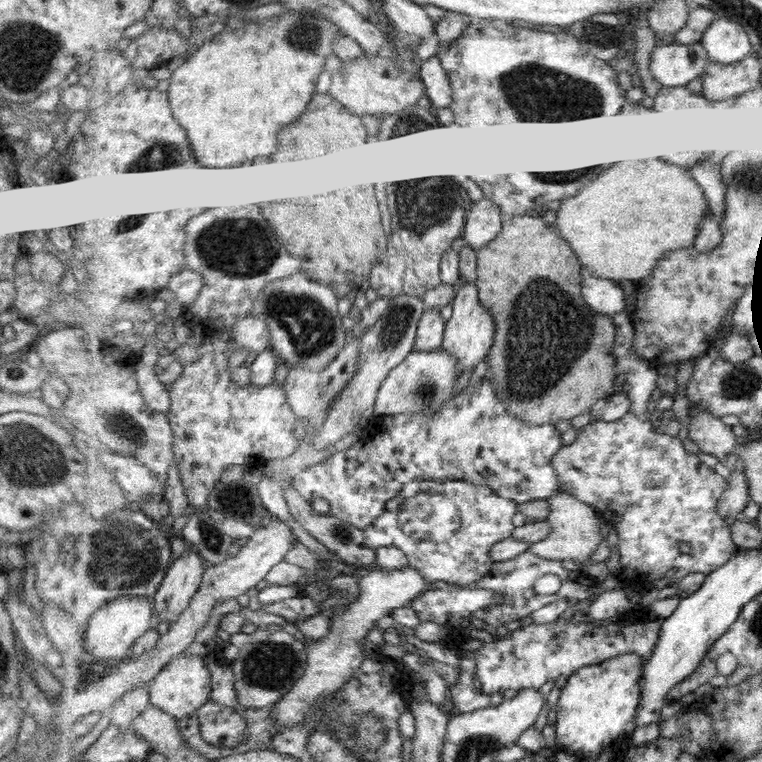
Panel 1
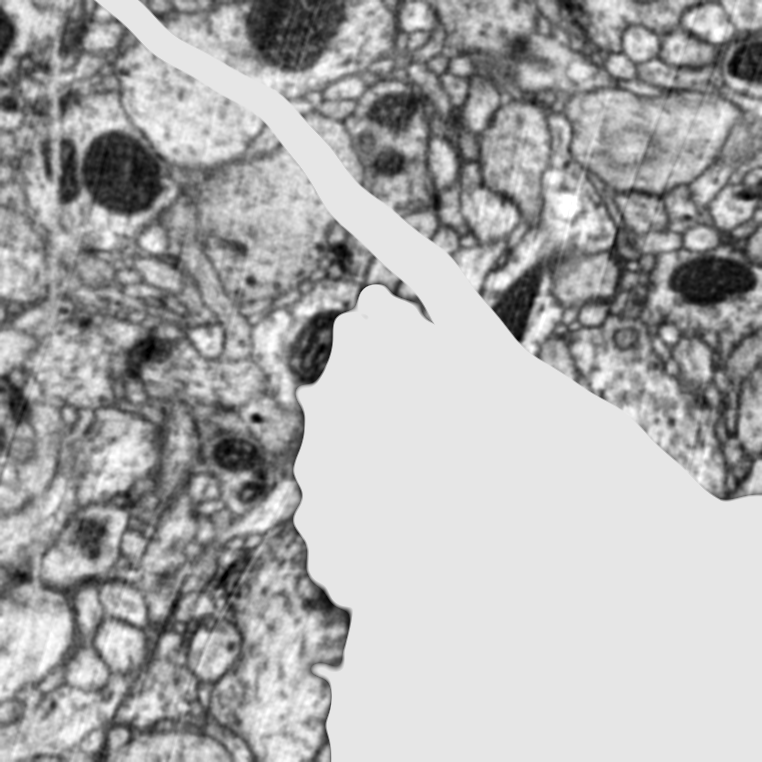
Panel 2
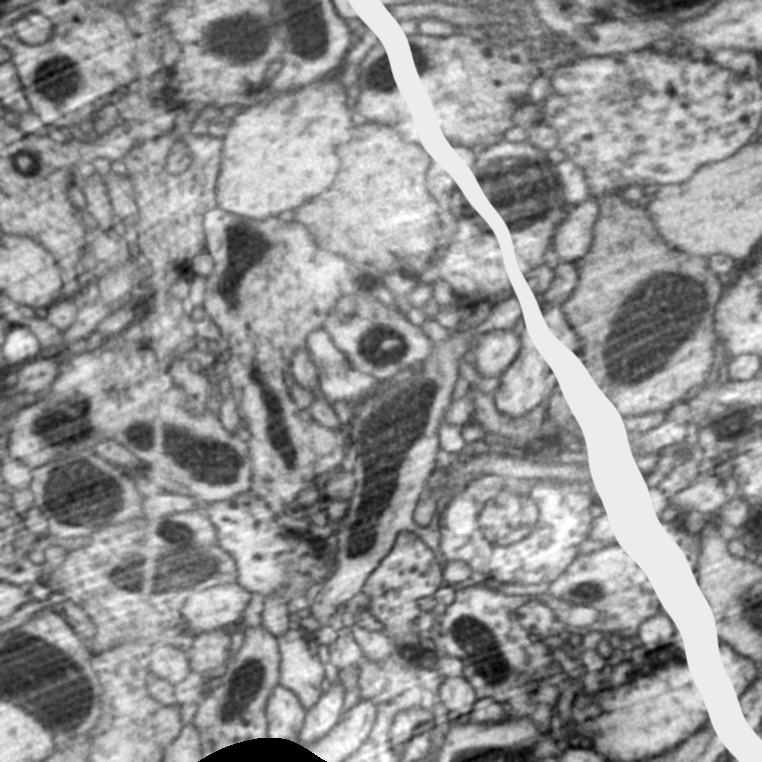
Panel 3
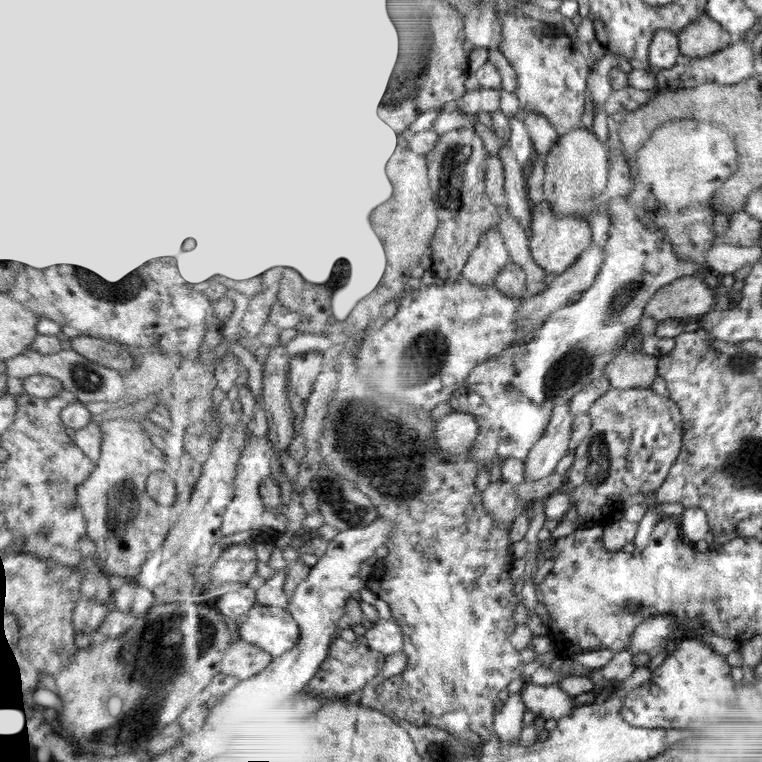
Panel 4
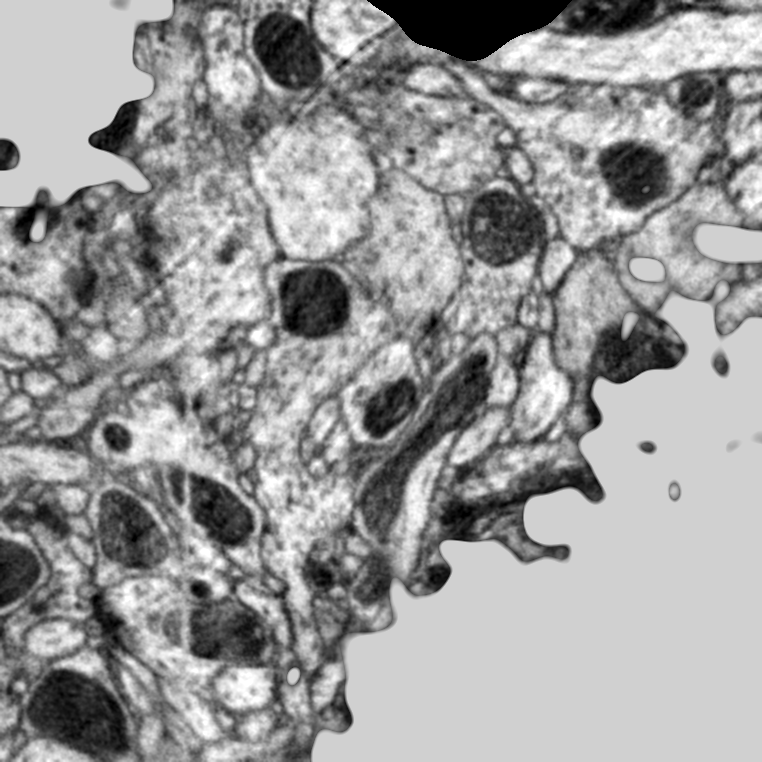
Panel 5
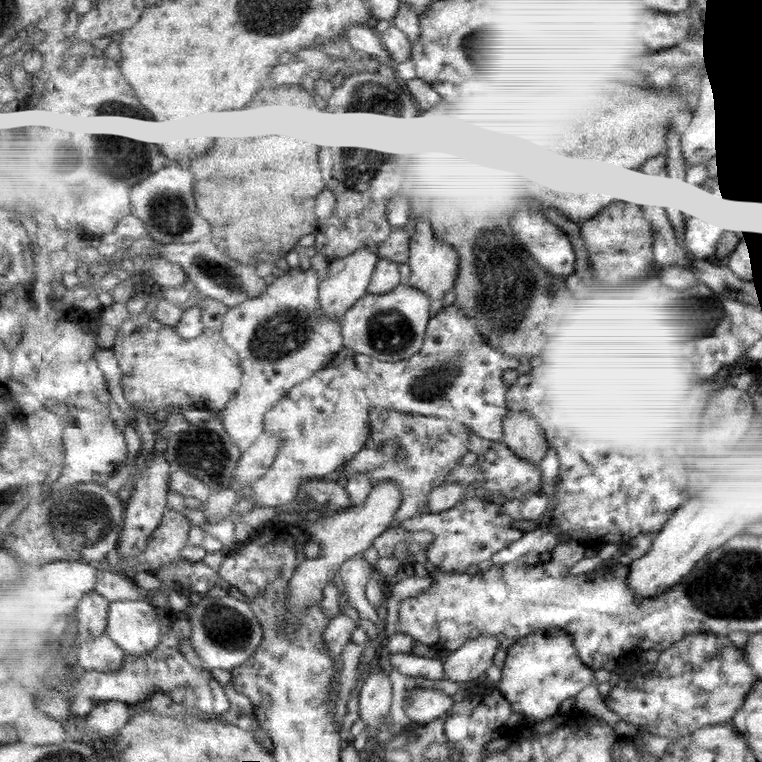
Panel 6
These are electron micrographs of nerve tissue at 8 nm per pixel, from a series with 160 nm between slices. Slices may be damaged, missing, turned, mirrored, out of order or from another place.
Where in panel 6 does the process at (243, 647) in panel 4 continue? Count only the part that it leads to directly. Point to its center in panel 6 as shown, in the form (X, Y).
(102, 655)

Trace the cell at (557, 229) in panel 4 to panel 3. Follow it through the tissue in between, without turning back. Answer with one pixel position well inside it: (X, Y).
(535, 376)

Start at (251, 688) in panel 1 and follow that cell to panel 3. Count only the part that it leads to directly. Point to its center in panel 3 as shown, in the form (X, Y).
(325, 715)

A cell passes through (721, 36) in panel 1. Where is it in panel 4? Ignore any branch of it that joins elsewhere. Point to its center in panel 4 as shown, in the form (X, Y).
(727, 8)

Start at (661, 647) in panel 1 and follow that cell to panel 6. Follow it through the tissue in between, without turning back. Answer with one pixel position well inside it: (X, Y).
(707, 523)

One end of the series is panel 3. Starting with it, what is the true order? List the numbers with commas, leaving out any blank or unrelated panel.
3, 5, 1, 6, 2, 4

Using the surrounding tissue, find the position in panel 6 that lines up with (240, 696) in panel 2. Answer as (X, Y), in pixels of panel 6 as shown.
(258, 678)

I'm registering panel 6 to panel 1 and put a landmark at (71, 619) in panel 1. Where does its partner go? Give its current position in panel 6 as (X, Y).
(28, 570)

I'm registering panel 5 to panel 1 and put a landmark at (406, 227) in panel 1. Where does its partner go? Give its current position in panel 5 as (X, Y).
(482, 257)

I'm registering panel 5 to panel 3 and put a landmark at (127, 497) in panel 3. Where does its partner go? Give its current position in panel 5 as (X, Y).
(165, 546)

